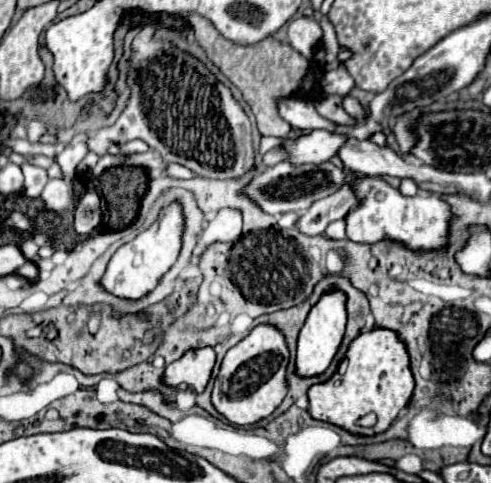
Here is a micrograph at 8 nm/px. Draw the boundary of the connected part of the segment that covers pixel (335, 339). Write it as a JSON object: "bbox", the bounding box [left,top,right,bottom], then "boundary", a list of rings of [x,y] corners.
{"bbox":[295,291,347,379],"boundary":[[[335,291],[329,295],[323,295],[319,299],[319,303],[311,309],[301,333],[299,333],[299,341],[297,341],[297,361],[295,361],[295,373],[303,379],[307,377],[317,377],[321,373],[327,371],[327,367],[331,365],[333,357],[337,355],[343,335],[345,335],[345,321],[347,321],[347,313],[345,313],[345,295]]]}

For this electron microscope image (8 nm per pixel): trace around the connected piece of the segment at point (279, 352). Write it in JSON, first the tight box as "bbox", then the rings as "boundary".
{"bbox":[211,325,289,427],"boundary":[[[271,325],[255,327],[243,341],[231,347],[221,363],[221,371],[215,379],[211,403],[219,415],[237,427],[255,425],[267,419],[283,401],[287,393],[285,369],[289,363],[289,349],[283,335]]]}

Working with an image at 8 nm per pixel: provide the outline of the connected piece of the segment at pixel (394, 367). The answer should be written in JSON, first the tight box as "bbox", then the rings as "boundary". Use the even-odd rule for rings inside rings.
{"bbox":[309,329,415,437],"boundary":[[[371,329],[369,333],[359,335],[341,361],[337,373],[321,385],[313,385],[309,389],[309,413],[317,421],[331,423],[341,427],[353,435],[373,437],[389,429],[389,425],[399,417],[399,413],[411,401],[415,389],[415,381],[409,369],[409,359],[403,343],[395,339],[393,331],[387,329]],[[367,413],[377,413],[379,423],[373,429],[363,429],[357,421]]]}

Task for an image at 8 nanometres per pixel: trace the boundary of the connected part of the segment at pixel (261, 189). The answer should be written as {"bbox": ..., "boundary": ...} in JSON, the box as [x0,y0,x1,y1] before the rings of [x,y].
{"bbox":[241,161,347,215],"boundary":[[[281,161],[273,167],[263,167],[243,189],[241,193],[249,197],[261,211],[271,215],[281,213],[303,213],[307,207],[311,207],[313,201],[319,197],[327,197],[335,191],[339,191],[347,181],[347,173],[341,167],[335,167],[333,163],[319,163],[319,165],[293,165],[289,161]]]}

